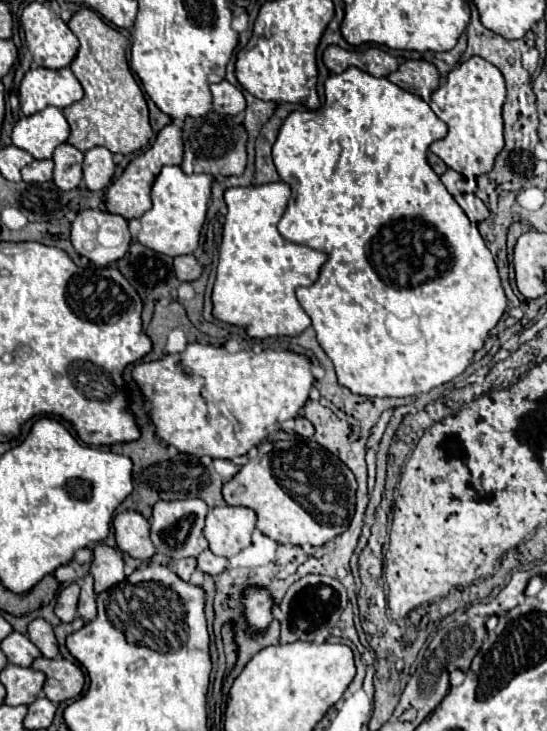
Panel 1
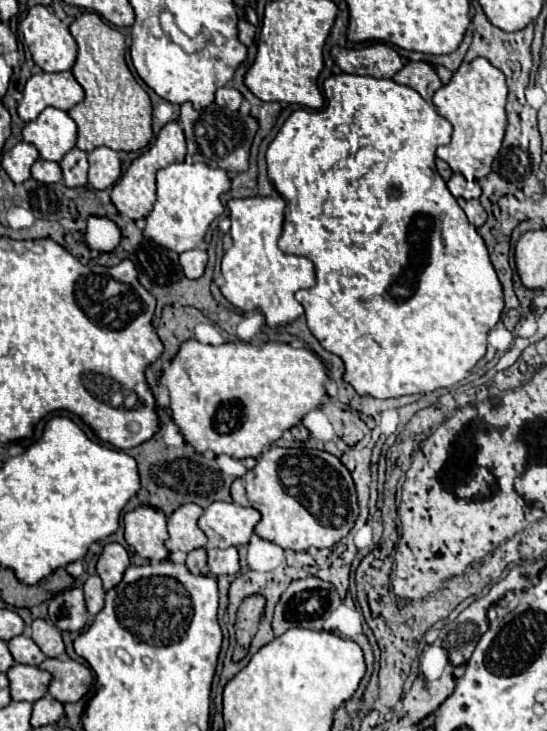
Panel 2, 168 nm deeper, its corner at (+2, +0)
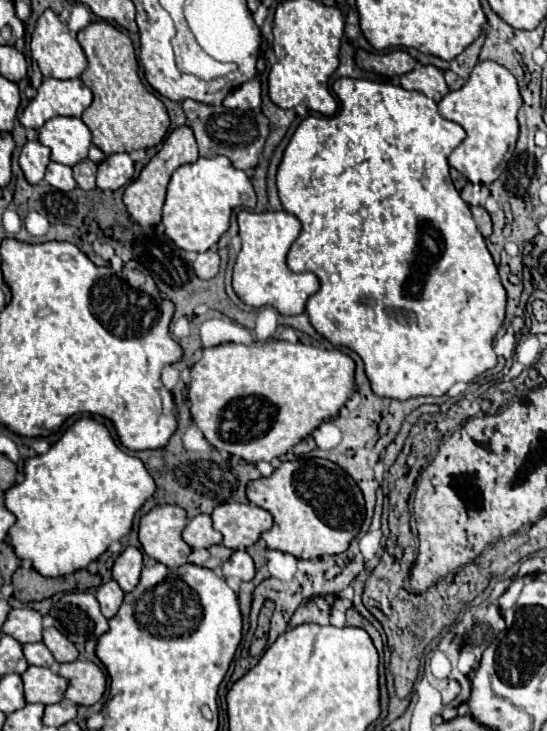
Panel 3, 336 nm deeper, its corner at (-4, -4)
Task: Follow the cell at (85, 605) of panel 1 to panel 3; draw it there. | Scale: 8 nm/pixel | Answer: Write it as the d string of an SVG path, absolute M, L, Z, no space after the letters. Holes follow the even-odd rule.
M115 580L105 582L97 590L97 600L101 604L101 612L105 618L113 618L117 614L119 606L123 604L123 596L125 596L125 592L119 588L119 584Z

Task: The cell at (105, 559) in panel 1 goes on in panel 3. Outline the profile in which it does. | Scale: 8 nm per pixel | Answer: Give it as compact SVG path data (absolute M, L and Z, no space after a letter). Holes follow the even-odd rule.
M129 546L113 564L113 580L119 582L121 590L131 592L139 584L139 574L143 570L143 556L139 548Z

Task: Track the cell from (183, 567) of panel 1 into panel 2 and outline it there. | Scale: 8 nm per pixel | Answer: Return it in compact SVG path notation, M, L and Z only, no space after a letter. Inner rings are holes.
M197 548L197 550L189 552L185 566L191 574L201 574L205 568L205 548Z

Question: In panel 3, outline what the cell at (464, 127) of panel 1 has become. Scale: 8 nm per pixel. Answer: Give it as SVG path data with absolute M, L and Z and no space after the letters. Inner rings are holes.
M479 62L473 68L469 80L459 90L449 92L439 102L439 114L447 120L461 124L467 132L467 138L463 140L463 144L457 146L453 150L453 154L449 156L449 164L467 178L467 183L461 190L465 194L460 192L461 198L467 204L477 206L485 203L490 196L490 191L486 186L489 186L493 180L497 180L497 176L500 176L512 158L517 134L519 134L517 110L521 108L521 104L523 104L523 100L521 100L515 76L497 62ZM471 186L473 188L481 186L487 190L483 204L471 204L469 202Z

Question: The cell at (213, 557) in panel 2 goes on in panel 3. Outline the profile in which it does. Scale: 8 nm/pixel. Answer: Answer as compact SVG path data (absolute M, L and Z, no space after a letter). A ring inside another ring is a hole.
M237 550L225 564L223 564L223 576L229 578L229 576L235 576L243 582L249 582L253 580L255 576L255 564L251 560L251 556L245 552L245 550Z

